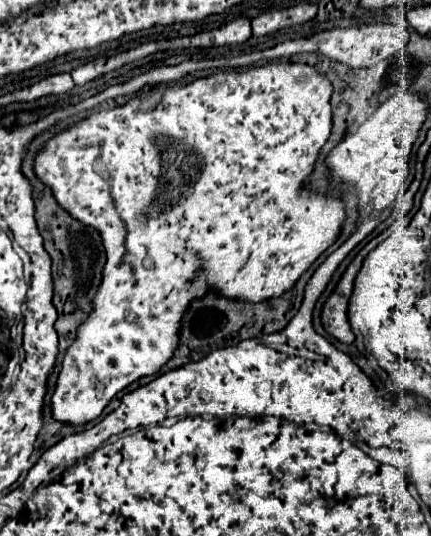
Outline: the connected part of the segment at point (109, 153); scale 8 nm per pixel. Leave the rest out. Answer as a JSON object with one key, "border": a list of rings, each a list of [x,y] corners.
{"border":[[[290,61],[268,62],[263,67],[255,67],[243,73],[235,71],[219,71],[207,79],[197,79],[185,87],[160,87],[145,93],[137,93],[123,107],[113,107],[109,111],[97,111],[87,119],[79,121],[71,129],[59,133],[51,139],[43,153],[35,159],[35,173],[43,179],[47,187],[53,189],[55,199],[63,205],[75,219],[93,229],[101,231],[103,245],[107,251],[107,263],[103,269],[103,281],[99,293],[95,297],[95,305],[91,311],[91,319],[87,319],[77,333],[75,343],[67,349],[55,393],[51,397],[53,417],[63,423],[83,425],[99,417],[105,405],[129,383],[137,381],[143,375],[157,373],[171,357],[177,347],[179,337],[179,321],[185,315],[191,299],[203,297],[207,289],[217,289],[227,297],[243,297],[245,301],[261,301],[279,297],[283,291],[291,289],[303,271],[337,239],[339,227],[345,219],[345,205],[337,197],[315,195],[311,191],[303,191],[301,183],[311,173],[313,163],[317,159],[319,149],[325,145],[331,133],[331,83],[319,75],[313,67],[297,65]]]}

